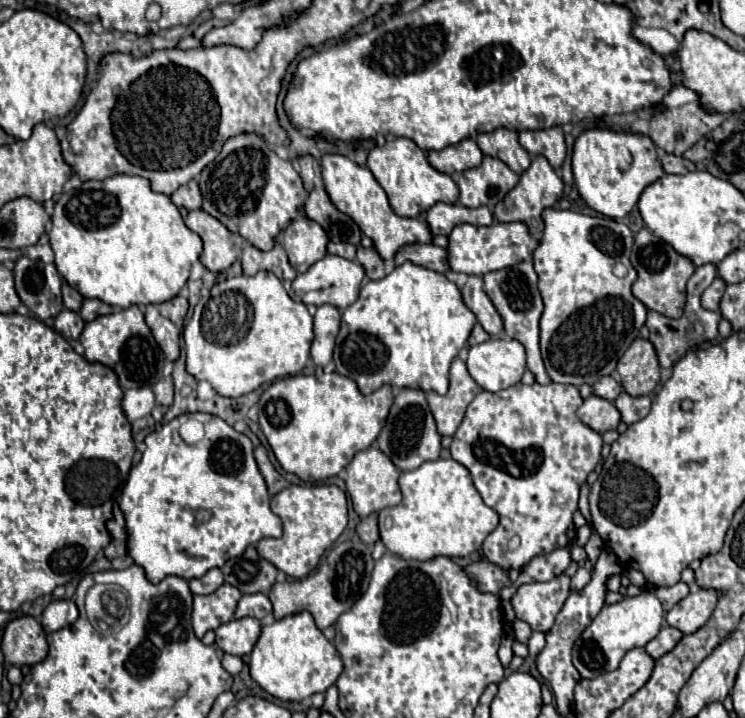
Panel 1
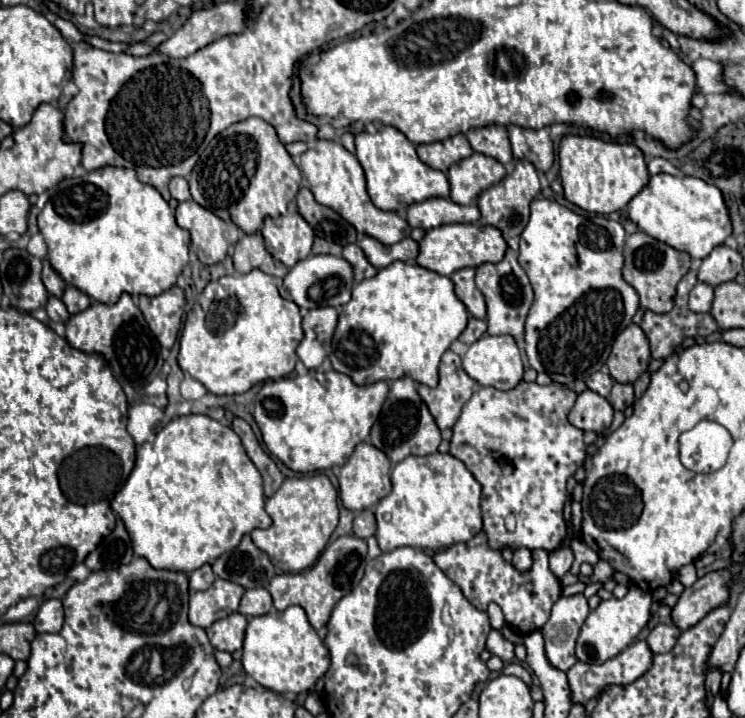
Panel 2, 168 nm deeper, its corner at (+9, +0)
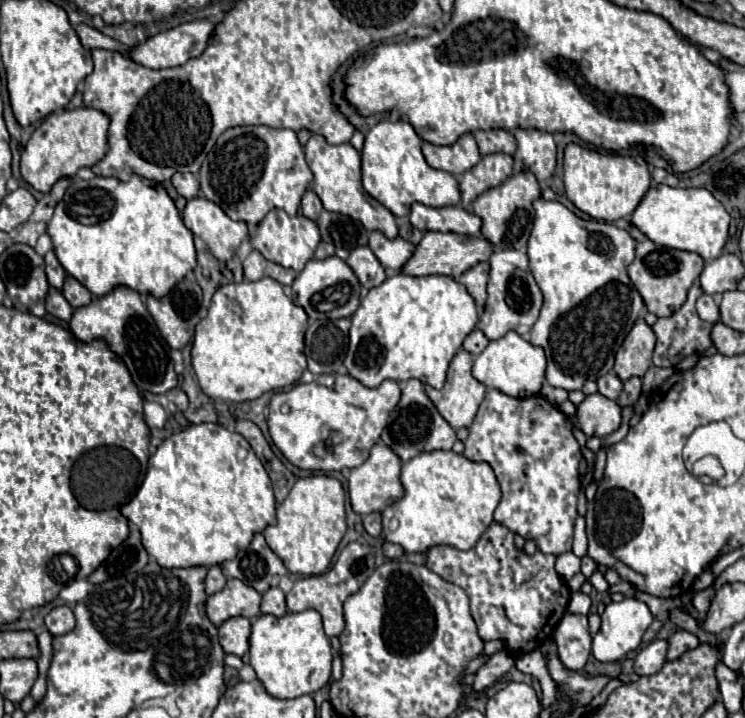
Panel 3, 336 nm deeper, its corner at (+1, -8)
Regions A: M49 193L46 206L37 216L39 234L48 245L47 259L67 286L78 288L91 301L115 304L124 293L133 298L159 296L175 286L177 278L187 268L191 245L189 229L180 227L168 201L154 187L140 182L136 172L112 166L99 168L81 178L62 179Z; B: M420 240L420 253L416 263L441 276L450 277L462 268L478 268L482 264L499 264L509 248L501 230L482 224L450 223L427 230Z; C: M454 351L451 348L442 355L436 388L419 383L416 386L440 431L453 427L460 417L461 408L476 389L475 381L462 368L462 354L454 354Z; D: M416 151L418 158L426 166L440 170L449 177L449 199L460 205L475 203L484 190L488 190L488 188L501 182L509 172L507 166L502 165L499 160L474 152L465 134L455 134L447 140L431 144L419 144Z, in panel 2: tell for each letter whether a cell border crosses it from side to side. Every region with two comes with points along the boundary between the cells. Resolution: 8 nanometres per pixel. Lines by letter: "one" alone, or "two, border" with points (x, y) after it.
A: one
B: one
C: one
D: two, border (474, 152), (454, 163), (448, 169), (447, 174)

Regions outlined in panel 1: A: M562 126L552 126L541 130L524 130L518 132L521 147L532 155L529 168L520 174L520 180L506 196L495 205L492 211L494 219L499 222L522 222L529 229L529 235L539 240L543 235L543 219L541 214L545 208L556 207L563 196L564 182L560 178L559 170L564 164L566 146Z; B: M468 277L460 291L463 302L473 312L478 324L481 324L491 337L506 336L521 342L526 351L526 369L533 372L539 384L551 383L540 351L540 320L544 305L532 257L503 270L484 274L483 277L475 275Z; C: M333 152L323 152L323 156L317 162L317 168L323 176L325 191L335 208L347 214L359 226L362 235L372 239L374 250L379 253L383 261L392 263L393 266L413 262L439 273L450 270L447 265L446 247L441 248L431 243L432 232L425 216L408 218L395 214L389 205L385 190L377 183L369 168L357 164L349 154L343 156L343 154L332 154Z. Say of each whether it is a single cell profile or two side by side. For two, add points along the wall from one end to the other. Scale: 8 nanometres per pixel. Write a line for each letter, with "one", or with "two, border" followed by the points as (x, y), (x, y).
A: two, border (533, 156), (541, 154), (557, 171)
B: two, border (483, 277), (484, 291), (502, 320), (503, 335)
C: two, border (430, 243), (416, 242), (405, 244), (392, 257), (392, 263)

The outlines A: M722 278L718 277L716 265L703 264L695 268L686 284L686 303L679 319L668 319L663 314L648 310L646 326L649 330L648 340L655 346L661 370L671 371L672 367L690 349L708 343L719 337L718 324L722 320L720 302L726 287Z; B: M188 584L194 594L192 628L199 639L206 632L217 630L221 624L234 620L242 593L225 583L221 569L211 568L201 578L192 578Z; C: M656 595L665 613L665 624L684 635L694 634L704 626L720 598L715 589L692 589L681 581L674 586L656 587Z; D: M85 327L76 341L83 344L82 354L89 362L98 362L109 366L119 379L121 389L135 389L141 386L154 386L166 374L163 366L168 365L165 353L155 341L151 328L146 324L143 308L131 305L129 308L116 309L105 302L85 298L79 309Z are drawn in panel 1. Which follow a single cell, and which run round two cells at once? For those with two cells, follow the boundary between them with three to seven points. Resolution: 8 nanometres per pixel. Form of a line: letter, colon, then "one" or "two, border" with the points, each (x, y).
A: two, border (717, 277), (702, 292), (699, 300), (705, 308), (719, 311)
B: two, border (224, 583), (211, 593), (194, 595)
C: two, border (692, 589), (679, 601), (665, 614)
D: two, border (115, 308), (109, 313), (97, 315), (85, 322)

